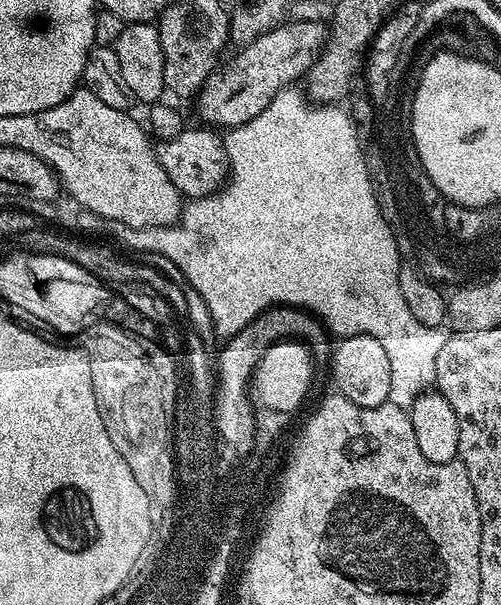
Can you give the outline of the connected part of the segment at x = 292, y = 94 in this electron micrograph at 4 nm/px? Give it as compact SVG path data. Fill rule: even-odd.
M286 89L280 91L269 102L269 107L259 113L251 121L247 121L241 127L234 127L224 136L225 148L229 150L229 162L231 164L231 174L221 190L212 194L204 195L201 199L192 200L191 207L197 211L186 210L182 214L179 222L172 227L121 227L121 239L129 247L134 247L137 251L143 251L148 254L161 254L167 257L173 265L181 271L181 279L184 280L190 288L198 291L199 295L206 302L207 309L210 310L211 321L213 322L212 330L221 334L221 337L228 337L239 333L256 319L260 311L266 311L268 307L278 305L288 305L291 307L304 307L306 311L312 311L326 328L334 336L344 337L346 335L370 335L383 345L387 352L387 357L391 357L391 393L389 402L396 407L410 408L413 403L426 391L430 390L435 383L435 361L439 357L439 349L443 349L447 338L446 332L439 327L428 327L419 321L415 321L415 313L409 307L405 294L401 288L403 278L403 256L397 248L397 239L393 236L393 231L386 222L382 220L382 215L377 212L377 207L372 207L372 196L370 194L369 183L366 183L365 168L362 167L361 161L355 161L355 157L347 157L345 153L341 155L341 169L357 169L361 167L359 175L353 173L353 177L347 173L341 173L341 191L337 185L337 175L335 175L335 149L333 149L333 129L345 129L341 133L347 133L351 129L347 124L345 115L340 111L326 110L322 105L314 105L304 94L301 95L297 89ZM201 211L229 211L229 219L205 219Z

